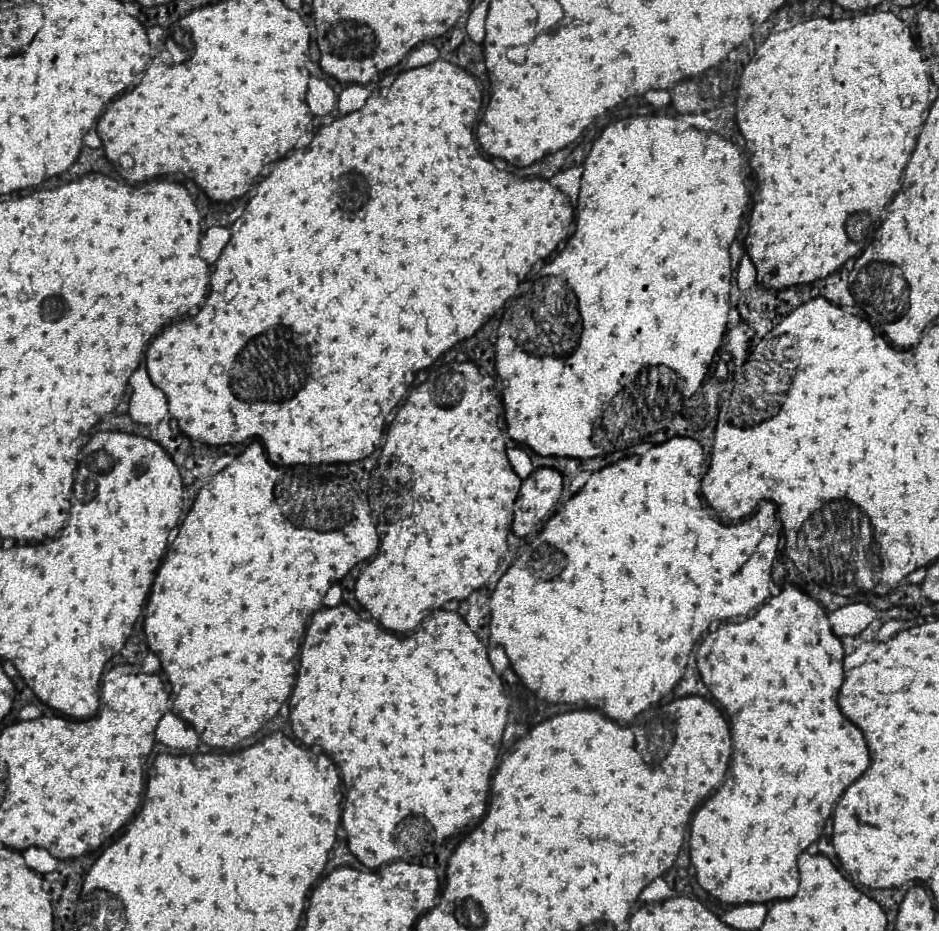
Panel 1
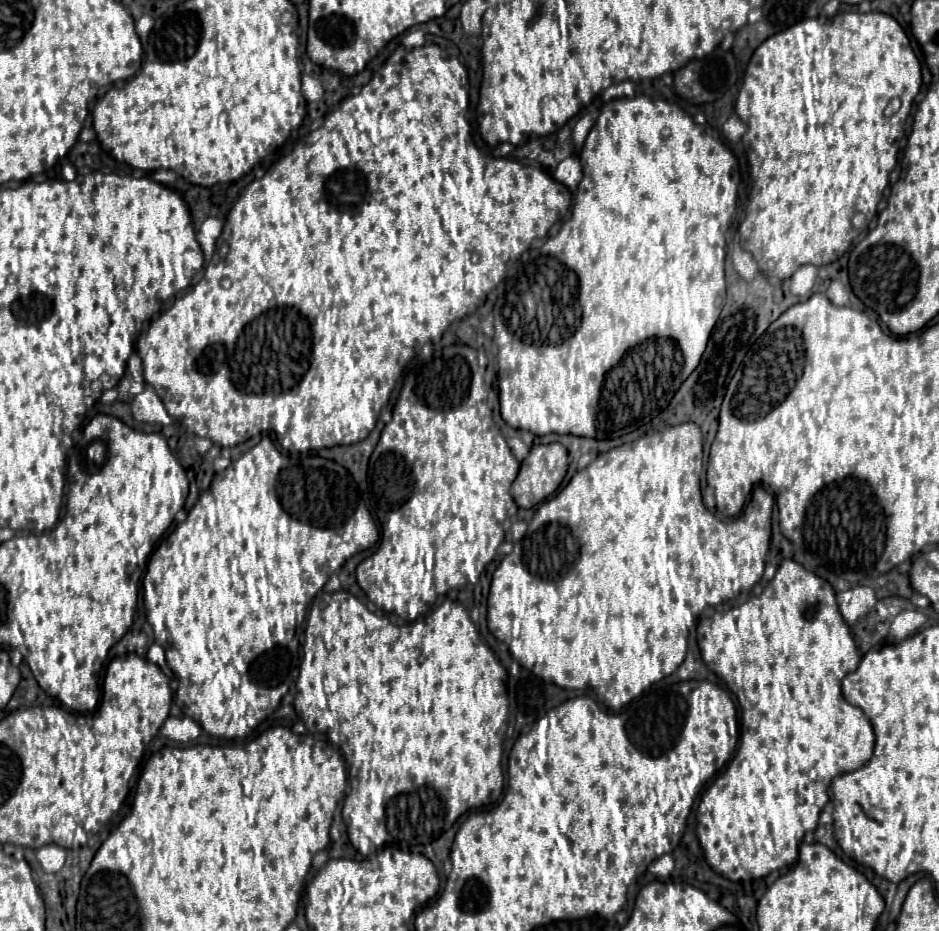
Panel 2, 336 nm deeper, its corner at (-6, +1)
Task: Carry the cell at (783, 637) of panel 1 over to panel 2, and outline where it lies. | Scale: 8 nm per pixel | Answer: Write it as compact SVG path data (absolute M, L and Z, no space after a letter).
M784 559L780 563L774 579L762 589L760 595L750 597L742 605L732 607L728 611L716 611L712 617L700 619L696 631L698 631L698 645L700 645L700 651L702 651L704 663L718 677L722 677L726 681L730 691L738 697L738 703L740 703L740 709L742 709L742 735L740 735L738 751L732 757L732 761L728 763L728 767L702 793L697 808L696 835L700 839L702 849L704 849L706 861L710 863L710 867L716 873L720 873L720 875L724 875L724 877L728 877L732 881L762 879L762 877L766 877L768 873L772 873L776 869L786 869L786 867L792 867L796 863L798 847L800 847L800 841L802 841L804 833L816 829L818 815L820 815L822 807L828 803L830 781L836 775L842 775L846 771L854 771L854 769L862 767L872 757L872 751L874 751L874 731L872 731L872 725L866 719L864 711L860 707L854 707L854 705L846 703L846 699L842 695L842 679L850 671L854 671L858 667L860 655L858 655L856 643L854 643L854 639L850 635L850 627L842 619L842 615L838 611L834 589L830 587L830 583L822 581L818 575L814 575L808 569L804 569L800 563L796 563L792 559Z

